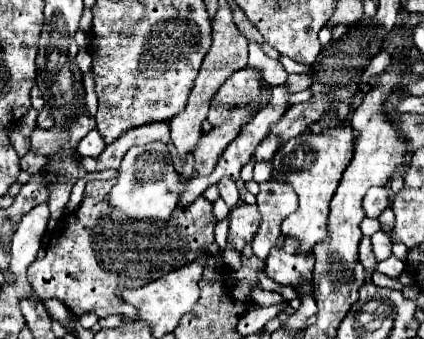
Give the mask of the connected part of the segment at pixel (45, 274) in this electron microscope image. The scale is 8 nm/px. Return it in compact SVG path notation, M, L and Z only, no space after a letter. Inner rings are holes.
M116 179L86 183L80 207L58 221L58 227L50 235L46 255L28 267L28 279L36 295L40 299L60 299L70 307L72 315L92 311L98 317L122 313L134 319L136 311L126 309L120 297L124 289L142 287L200 259L204 253L216 255L220 251L214 241L216 219L212 215L212 203L204 197L198 197L190 207L176 207L166 223L146 223L126 219L126 215L110 207L108 195L114 183Z

